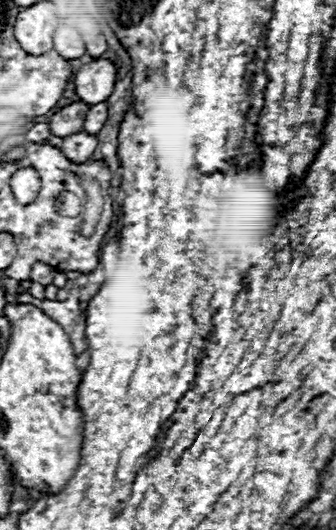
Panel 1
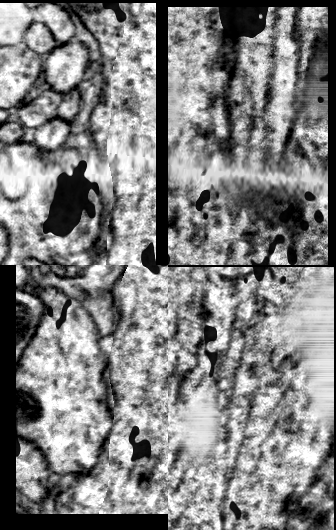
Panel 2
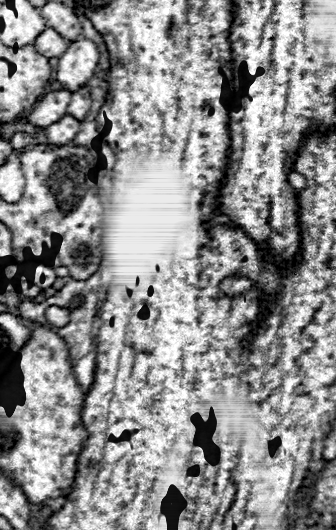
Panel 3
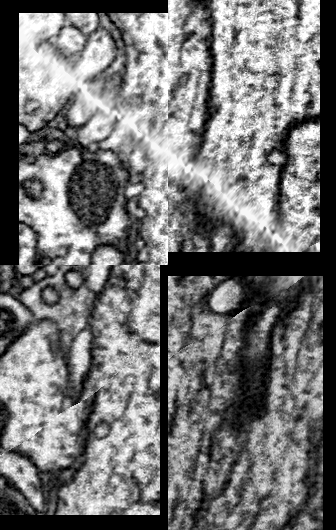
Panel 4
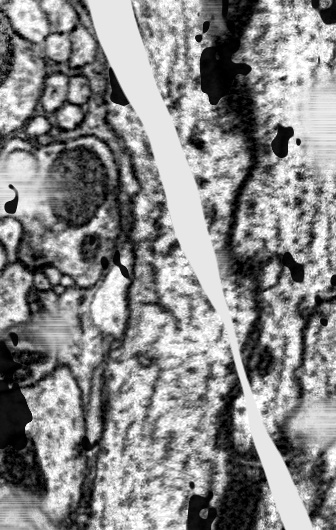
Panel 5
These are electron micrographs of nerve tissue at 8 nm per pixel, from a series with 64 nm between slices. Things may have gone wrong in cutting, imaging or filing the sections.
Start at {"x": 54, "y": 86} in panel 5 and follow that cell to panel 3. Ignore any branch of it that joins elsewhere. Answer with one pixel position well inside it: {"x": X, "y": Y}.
{"x": 55, "y": 107}

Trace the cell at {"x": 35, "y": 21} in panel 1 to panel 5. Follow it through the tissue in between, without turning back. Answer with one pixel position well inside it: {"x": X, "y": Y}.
{"x": 25, "y": 13}

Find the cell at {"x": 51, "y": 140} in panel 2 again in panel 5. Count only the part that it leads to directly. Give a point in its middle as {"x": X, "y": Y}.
{"x": 69, "y": 116}

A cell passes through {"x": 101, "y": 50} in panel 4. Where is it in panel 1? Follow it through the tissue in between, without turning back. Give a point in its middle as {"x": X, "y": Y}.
{"x": 94, "y": 83}

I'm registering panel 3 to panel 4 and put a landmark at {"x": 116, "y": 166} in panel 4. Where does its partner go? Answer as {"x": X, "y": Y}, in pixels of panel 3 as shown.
{"x": 90, "y": 157}

